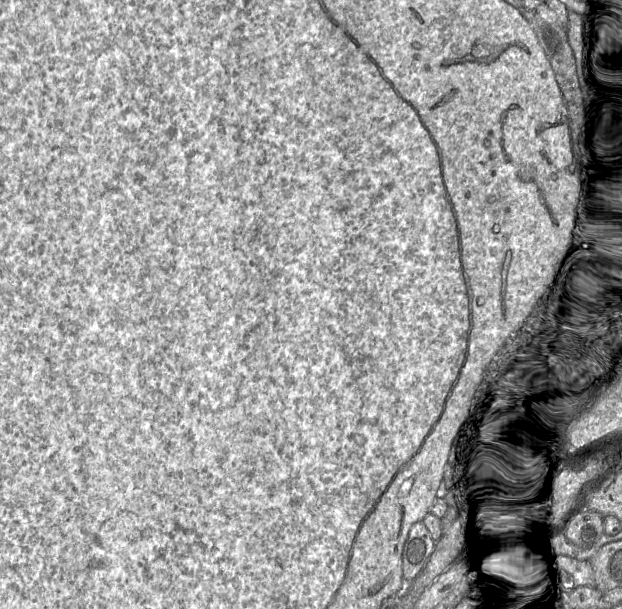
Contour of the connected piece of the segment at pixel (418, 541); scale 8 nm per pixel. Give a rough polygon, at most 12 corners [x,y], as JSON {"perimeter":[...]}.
{"perimeter":[[422,521],[412,525],[402,553],[405,582],[423,570],[435,542]]}

